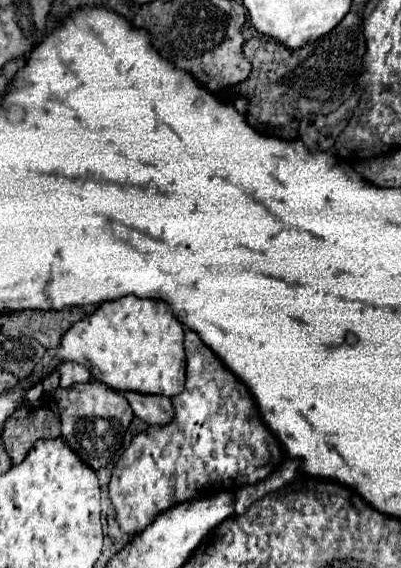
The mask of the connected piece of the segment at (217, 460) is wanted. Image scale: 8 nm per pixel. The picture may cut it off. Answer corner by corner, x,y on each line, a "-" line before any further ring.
186,331
184,349
186,389
172,397
176,417
164,427
148,427
136,435
110,479
110,501
124,533
144,531
162,511
188,499
254,485
284,461
282,447
264,427
246,385
222,365
194,331

